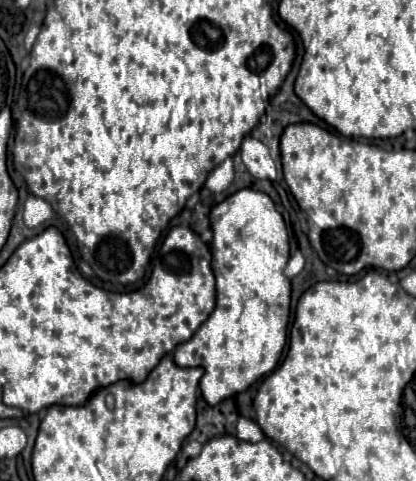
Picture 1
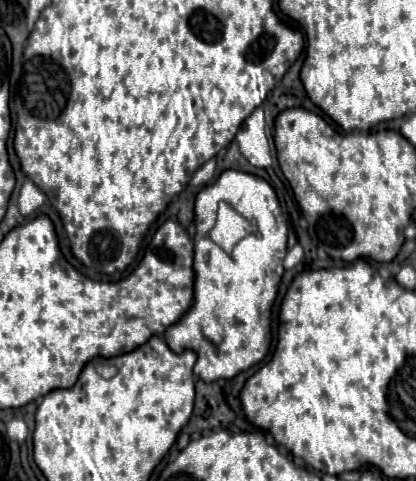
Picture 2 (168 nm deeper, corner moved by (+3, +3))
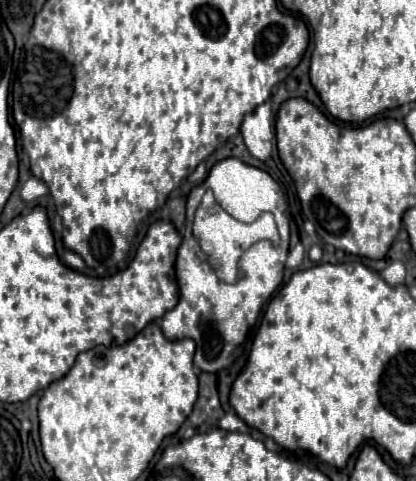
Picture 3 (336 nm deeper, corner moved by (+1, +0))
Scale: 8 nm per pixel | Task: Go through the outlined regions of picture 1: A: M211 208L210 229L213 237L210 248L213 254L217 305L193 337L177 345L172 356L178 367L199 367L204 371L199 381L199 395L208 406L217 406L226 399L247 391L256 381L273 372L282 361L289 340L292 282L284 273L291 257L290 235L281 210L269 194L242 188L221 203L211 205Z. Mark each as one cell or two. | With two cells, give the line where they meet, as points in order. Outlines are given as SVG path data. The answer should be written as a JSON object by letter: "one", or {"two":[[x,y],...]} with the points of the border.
{"A":"one"}

